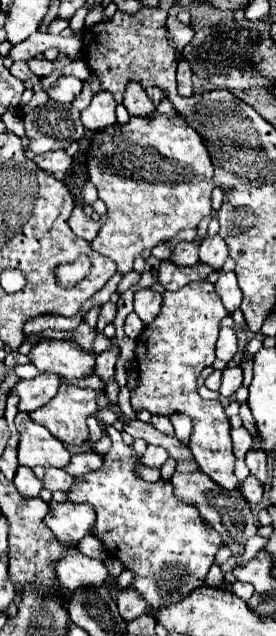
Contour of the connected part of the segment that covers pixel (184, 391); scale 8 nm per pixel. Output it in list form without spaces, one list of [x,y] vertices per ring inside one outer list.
[[[195,281],[183,289],[163,293],[161,313],[153,323],[149,323],[137,339],[137,373],[139,387],[131,391],[131,405],[135,411],[147,409],[153,415],[187,413],[193,419],[193,433],[189,449],[199,465],[199,469],[209,475],[219,487],[237,491],[239,479],[233,473],[235,455],[231,451],[229,419],[223,413],[219,401],[205,401],[197,393],[197,375],[213,365],[215,343],[219,335],[219,323],[225,315],[225,307],[209,281]]]

